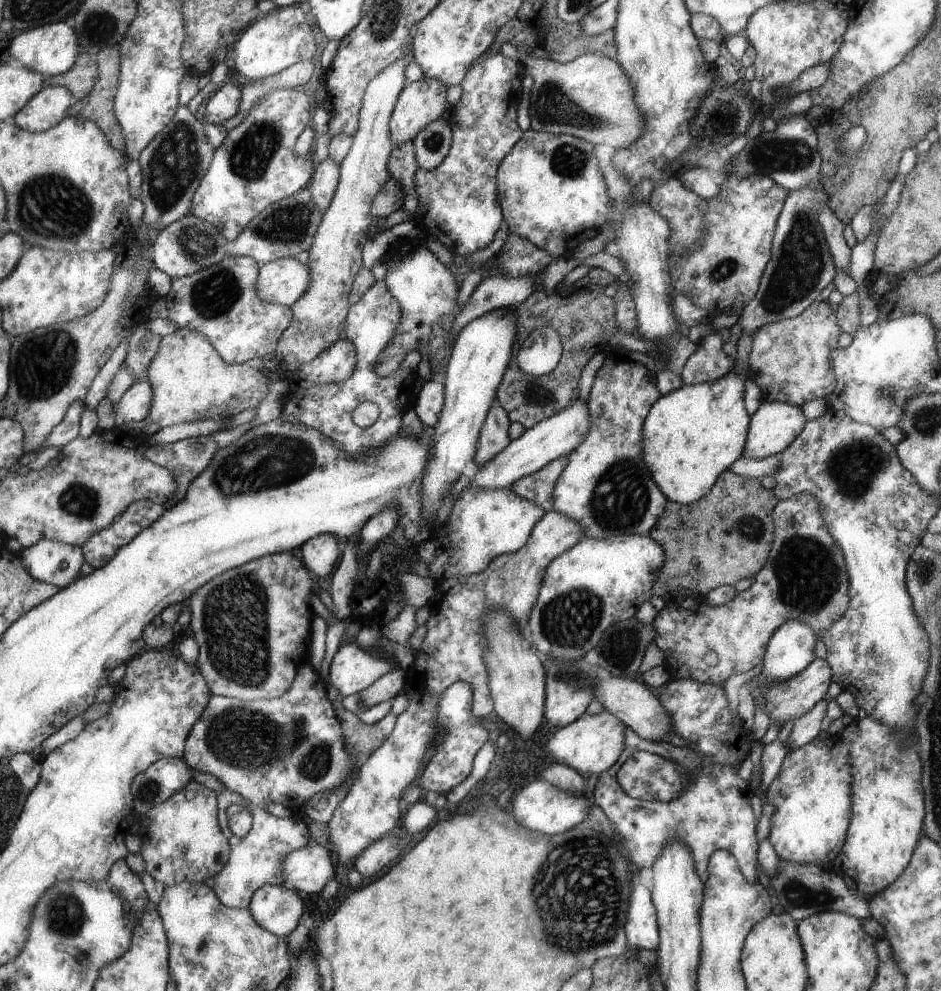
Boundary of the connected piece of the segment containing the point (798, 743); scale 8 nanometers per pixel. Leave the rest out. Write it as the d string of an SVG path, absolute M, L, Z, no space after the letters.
M828 699L819 701L814 709L810 710L810 713L794 720L791 735L785 743L790 751L813 742L820 734L820 731L826 728L827 702Z

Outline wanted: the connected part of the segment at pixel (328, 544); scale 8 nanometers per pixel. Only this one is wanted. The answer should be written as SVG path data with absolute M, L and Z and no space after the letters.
M332 534L310 538L297 552L302 562L321 582L331 578L340 564L343 541Z

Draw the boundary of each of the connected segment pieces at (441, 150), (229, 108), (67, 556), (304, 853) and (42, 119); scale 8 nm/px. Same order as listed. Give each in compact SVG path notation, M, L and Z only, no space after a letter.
M442 117L427 125L425 129L412 140L416 148L418 167L422 170L434 170L442 165L452 149L452 125Z
M237 80L227 83L217 90L216 94L208 99L203 106L204 120L210 124L220 125L228 118L238 115L242 89L241 83Z
M42 538L19 554L30 575L39 582L67 588L82 576L85 556L81 547Z
M311 842L282 860L283 886L306 894L322 893L326 884L334 880L337 863L329 847Z
M45 86L11 122L21 130L45 132L65 121L76 102L72 92L65 87Z

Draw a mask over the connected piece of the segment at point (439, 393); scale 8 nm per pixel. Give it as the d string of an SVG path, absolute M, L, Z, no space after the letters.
M432 378L423 384L416 396L417 406L414 412L424 427L434 427L444 407L444 388L440 379Z

